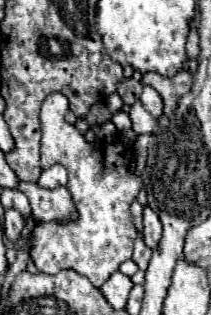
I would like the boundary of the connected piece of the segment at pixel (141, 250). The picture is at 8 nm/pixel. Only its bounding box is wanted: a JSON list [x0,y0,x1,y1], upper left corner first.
[132,235,152,269]

